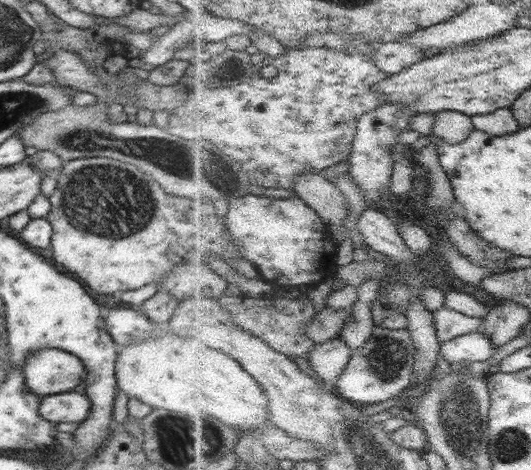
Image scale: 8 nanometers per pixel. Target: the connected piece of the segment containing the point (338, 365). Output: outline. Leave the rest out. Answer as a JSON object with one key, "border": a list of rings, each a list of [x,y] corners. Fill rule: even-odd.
{"border":[[[339,337],[317,344],[314,350],[310,351],[309,359],[327,383],[337,385],[353,354],[354,349],[343,337]]]}

